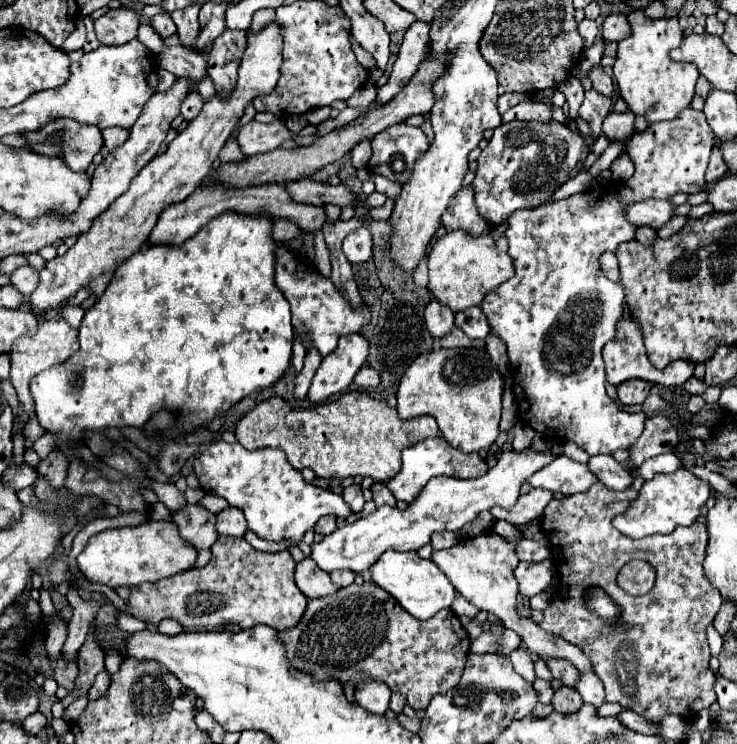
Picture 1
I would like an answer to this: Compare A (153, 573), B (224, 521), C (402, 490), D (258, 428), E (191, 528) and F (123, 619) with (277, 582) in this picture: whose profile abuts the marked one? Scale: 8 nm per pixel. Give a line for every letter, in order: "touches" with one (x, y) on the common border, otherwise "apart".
A: touches (162, 578)
B: touches (231, 535)
C: apart
D: apart
E: touches (214, 542)
F: touches (135, 617)

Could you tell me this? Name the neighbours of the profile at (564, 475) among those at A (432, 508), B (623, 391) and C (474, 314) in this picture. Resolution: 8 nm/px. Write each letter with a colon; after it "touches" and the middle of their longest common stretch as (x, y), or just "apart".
A: touches (540, 468)
B: apart
C: apart

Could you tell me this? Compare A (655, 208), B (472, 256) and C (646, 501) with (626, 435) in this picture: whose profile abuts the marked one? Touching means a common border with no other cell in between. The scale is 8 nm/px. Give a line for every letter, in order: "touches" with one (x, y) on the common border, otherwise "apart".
A: touches (637, 203)
B: touches (507, 279)
C: apart

